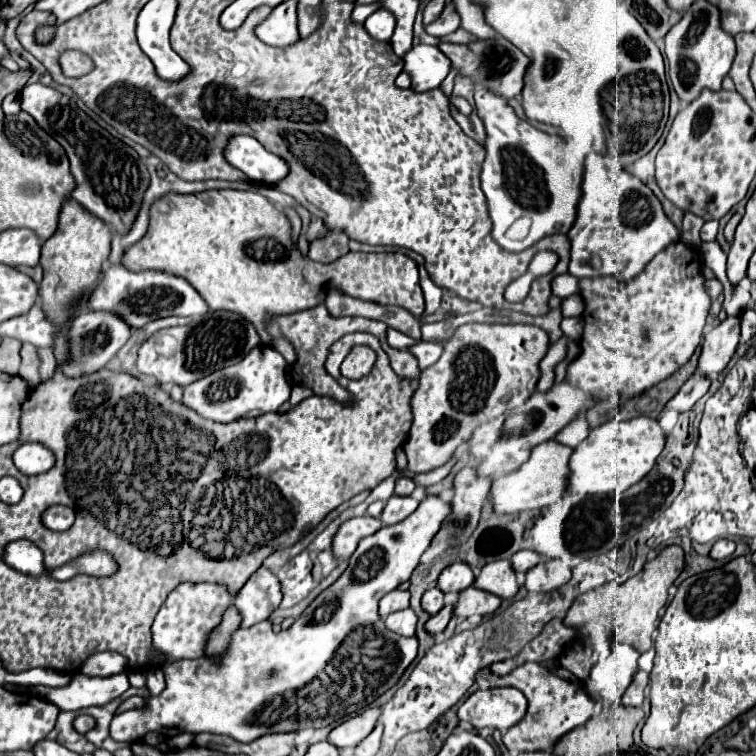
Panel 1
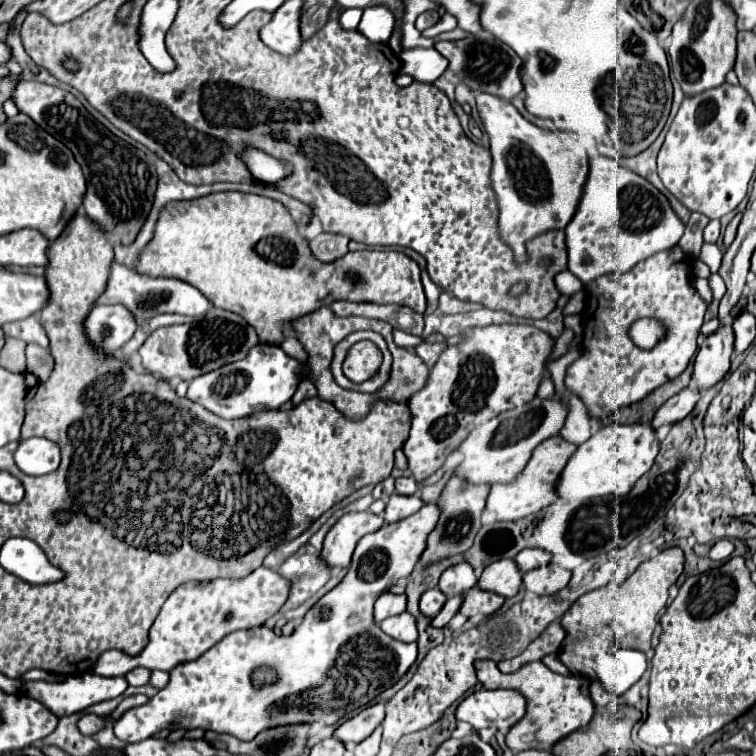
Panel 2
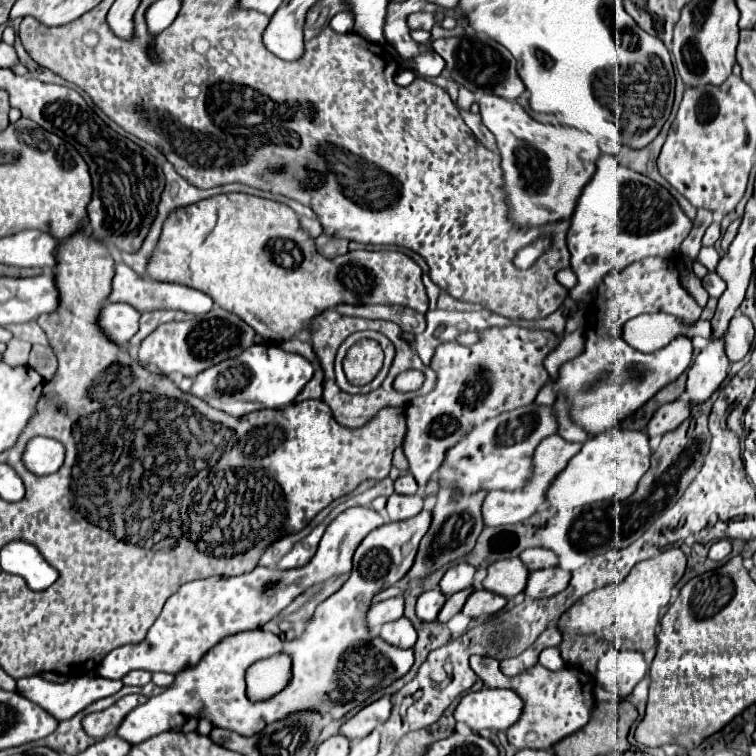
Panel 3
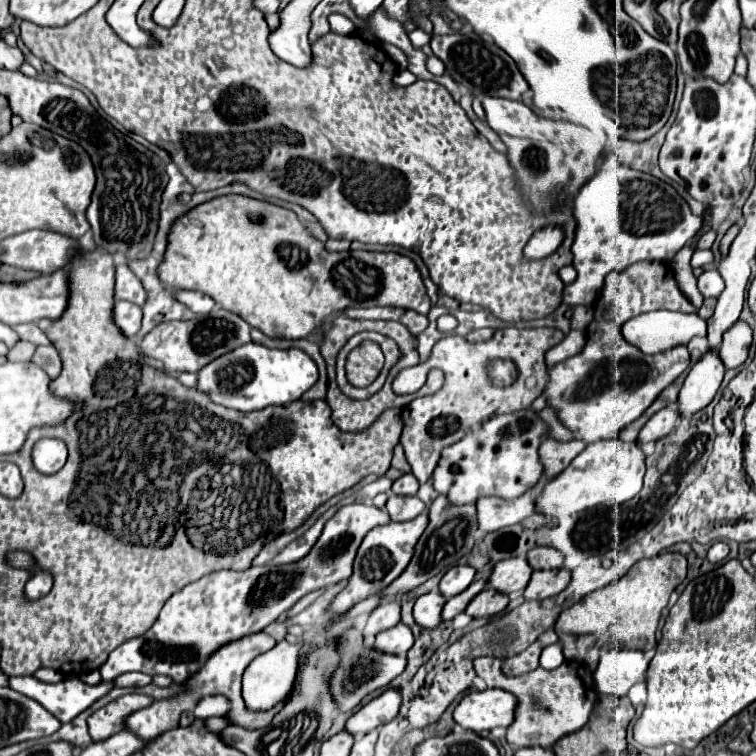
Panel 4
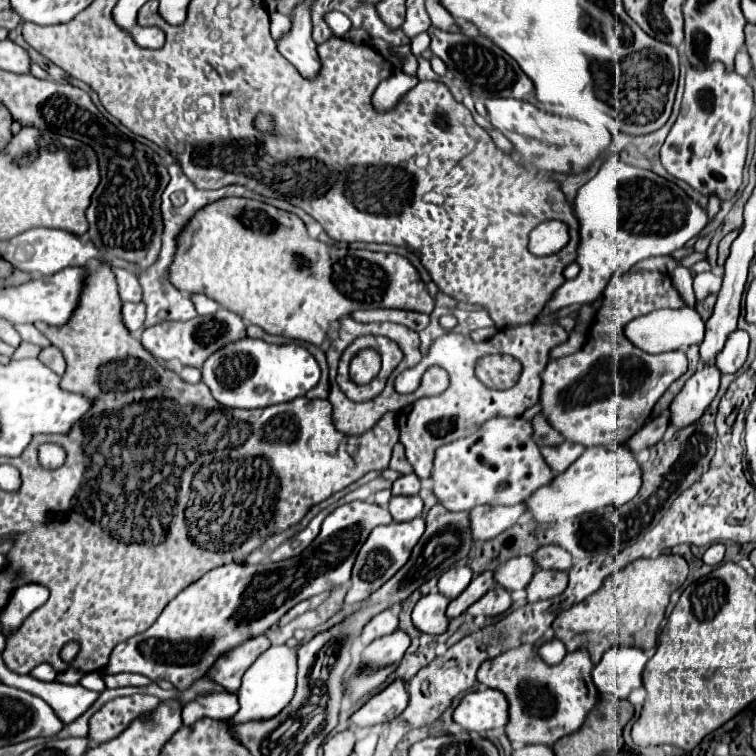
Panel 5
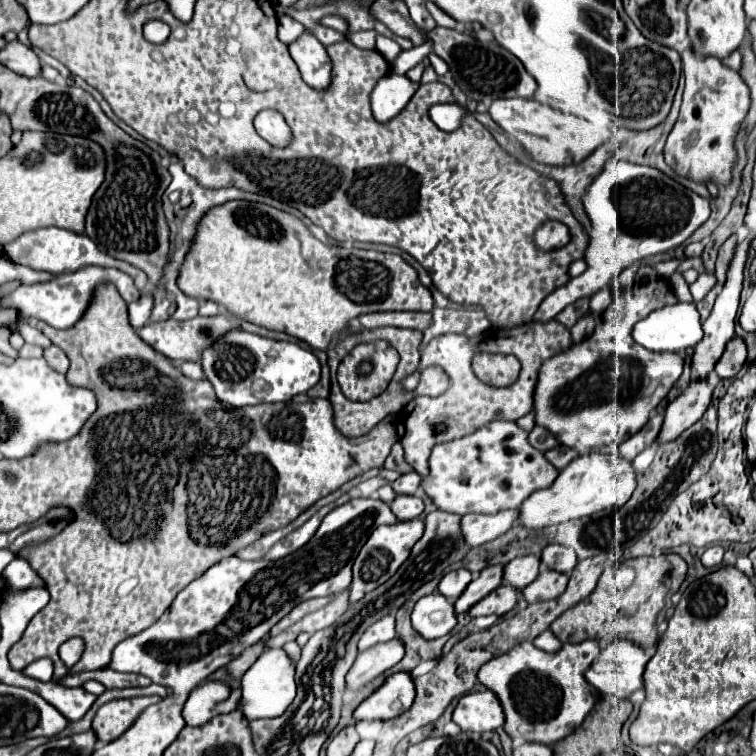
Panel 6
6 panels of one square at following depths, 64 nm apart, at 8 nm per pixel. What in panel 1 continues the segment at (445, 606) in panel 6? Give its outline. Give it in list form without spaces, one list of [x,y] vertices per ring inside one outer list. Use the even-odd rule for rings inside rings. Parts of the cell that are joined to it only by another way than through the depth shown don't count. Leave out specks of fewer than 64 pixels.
[[[432,588],[432,590],[424,592],[424,596],[422,596],[422,608],[428,614],[432,614],[432,616],[438,614],[444,608],[444,594],[442,594],[442,590]]]

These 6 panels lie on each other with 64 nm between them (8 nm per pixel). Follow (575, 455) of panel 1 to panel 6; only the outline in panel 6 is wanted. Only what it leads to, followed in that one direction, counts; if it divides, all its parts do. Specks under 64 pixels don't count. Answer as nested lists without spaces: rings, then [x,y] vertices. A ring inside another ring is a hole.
[[[592,452],[574,458],[564,470],[560,470],[558,478],[550,488],[536,490],[528,496],[520,506],[520,520],[526,528],[544,528],[560,522],[568,522],[574,518],[582,518],[608,506],[622,506],[632,492],[636,490],[636,470],[632,462],[624,460],[618,452],[602,454]]]

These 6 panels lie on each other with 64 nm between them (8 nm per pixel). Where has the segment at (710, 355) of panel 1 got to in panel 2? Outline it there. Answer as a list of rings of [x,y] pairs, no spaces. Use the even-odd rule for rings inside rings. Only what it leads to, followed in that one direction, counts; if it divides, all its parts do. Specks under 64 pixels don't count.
[[[726,320],[724,324],[720,324],[716,332],[706,336],[694,360],[692,380],[696,388],[708,390],[710,386],[724,378],[724,374],[730,370],[730,356],[734,352],[732,340],[734,332],[730,320]]]

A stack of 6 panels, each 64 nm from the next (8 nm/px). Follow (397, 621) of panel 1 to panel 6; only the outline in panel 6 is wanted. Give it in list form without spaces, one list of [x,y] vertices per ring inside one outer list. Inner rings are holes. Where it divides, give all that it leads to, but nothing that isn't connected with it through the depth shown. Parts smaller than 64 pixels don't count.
[[[396,636],[394,640],[388,640],[388,644],[376,644],[364,652],[358,654],[354,666],[350,668],[346,676],[346,684],[352,690],[362,688],[376,676],[384,674],[388,668],[398,664],[404,656],[404,642]]]

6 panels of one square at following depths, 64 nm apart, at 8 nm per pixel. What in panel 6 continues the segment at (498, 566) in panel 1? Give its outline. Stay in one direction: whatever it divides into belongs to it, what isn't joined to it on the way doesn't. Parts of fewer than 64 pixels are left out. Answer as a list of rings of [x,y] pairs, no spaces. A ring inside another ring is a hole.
[[[532,554],[518,556],[504,566],[502,580],[504,580],[504,584],[508,584],[512,588],[522,590],[524,586],[528,586],[530,582],[536,580],[538,572],[540,572],[540,558],[538,556],[532,556]]]

